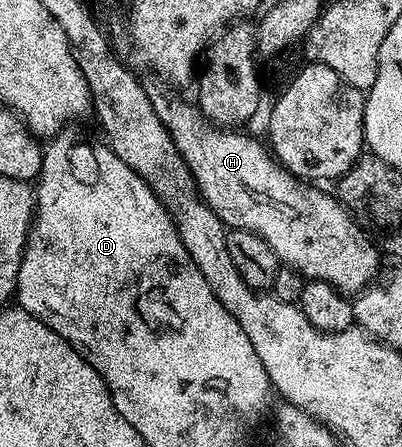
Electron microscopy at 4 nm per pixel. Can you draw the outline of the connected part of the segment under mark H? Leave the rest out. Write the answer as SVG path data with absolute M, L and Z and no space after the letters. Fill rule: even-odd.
M156 78L153 81L153 84L144 84L150 106L154 106L154 114L158 114L162 126L166 126L172 136L178 154L188 163L188 169L196 180L197 192L208 203L210 210L214 210L221 224L232 230L253 232L261 236L270 250L274 250L277 261L283 267L297 272L305 281L324 280L340 292L359 294L379 277L376 275L380 272L381 249L365 229L365 233L360 229L361 221L331 191L319 192L316 189L319 187L291 176L263 143L260 145L258 141L243 136L243 131L216 127L200 113L193 101L191 104L188 100L175 100L163 80Z

